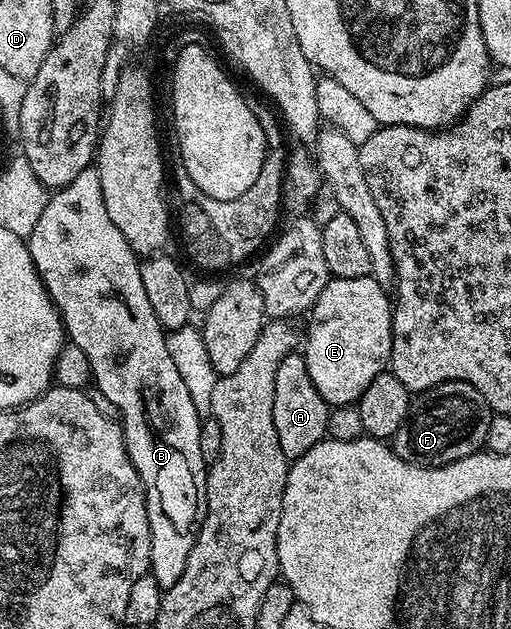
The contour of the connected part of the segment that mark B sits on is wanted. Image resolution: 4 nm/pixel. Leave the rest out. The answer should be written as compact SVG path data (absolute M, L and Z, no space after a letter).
M94 165L86 166L81 172L77 172L77 176L73 176L73 180L69 184L58 187L48 197L45 212L41 212L41 220L37 220L37 228L33 228L31 233L29 249L39 278L43 281L43 287L46 288L47 295L59 312L59 319L63 322L66 337L73 344L77 344L77 348L81 348L81 352L85 352L85 356L89 356L94 389L99 389L98 393L101 397L109 400L109 404L115 406L116 415L121 419L123 439L127 445L127 451L141 476L141 484L147 489L147 515L149 516L149 532L151 533L151 569L149 572L163 591L173 588L173 584L177 584L177 580L181 580L181 572L185 572L189 552L197 540L199 529L203 526L207 500L208 467L204 465L200 453L201 412L193 404L192 397L189 396L188 389L185 388L185 382L181 380L181 374L177 372L177 366L173 364L173 358L169 356L167 334L162 324L157 320L153 307L149 305L149 296L145 296L145 284L141 284L141 272L139 271L140 259L129 244L129 240L125 240L125 236L121 236L121 228L117 228L117 224L113 224L113 219L109 217L109 212L105 209L105 200L101 192L101 176Z

